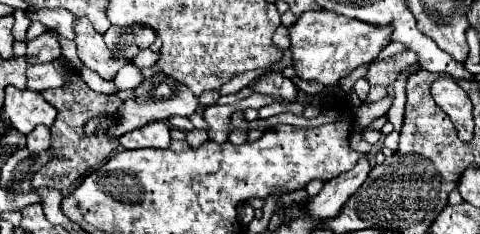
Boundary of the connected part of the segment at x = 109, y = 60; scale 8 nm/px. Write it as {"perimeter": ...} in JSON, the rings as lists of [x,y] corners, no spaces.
{"perimeter":[[[75,17],[73,29],[75,29],[77,55],[83,61],[83,65],[89,67],[91,71],[99,73],[103,79],[111,81],[125,63],[119,63],[117,59],[113,59],[101,33],[95,31],[95,27],[91,25],[91,21],[87,17]]]}

